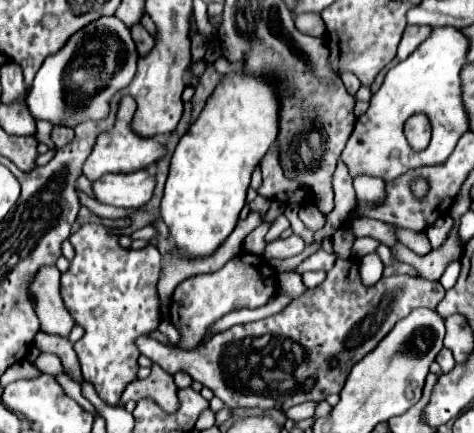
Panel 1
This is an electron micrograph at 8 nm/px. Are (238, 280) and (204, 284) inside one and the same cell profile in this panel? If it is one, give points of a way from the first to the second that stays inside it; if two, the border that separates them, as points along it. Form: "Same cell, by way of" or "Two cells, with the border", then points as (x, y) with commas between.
Same cell, by way of (221, 279)

